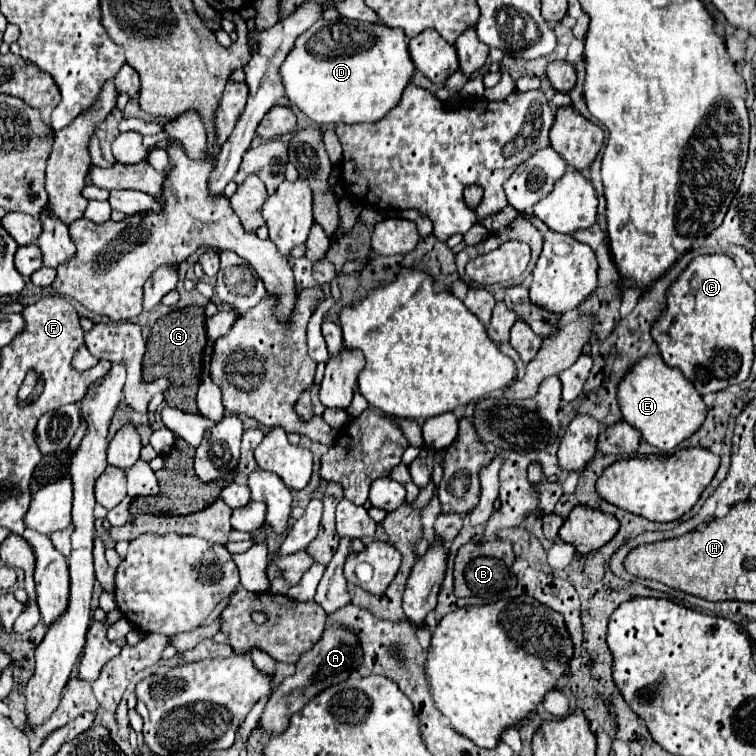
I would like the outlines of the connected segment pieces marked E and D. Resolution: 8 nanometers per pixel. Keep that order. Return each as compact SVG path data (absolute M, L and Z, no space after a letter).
M647 355L635 363L633 371L629 371L625 381L619 385L619 403L623 419L639 429L643 439L661 453L673 451L681 441L697 433L707 417L707 407L695 391L695 385L685 379L679 369L667 367L659 355Z
M319 19L305 33L299 35L291 53L283 61L279 75L291 105L301 109L317 125L337 125L337 123L375 123L381 119L395 103L409 83L415 67L407 55L407 39L403 31L391 31L385 25L363 25L351 23L349 19L327 21Z

